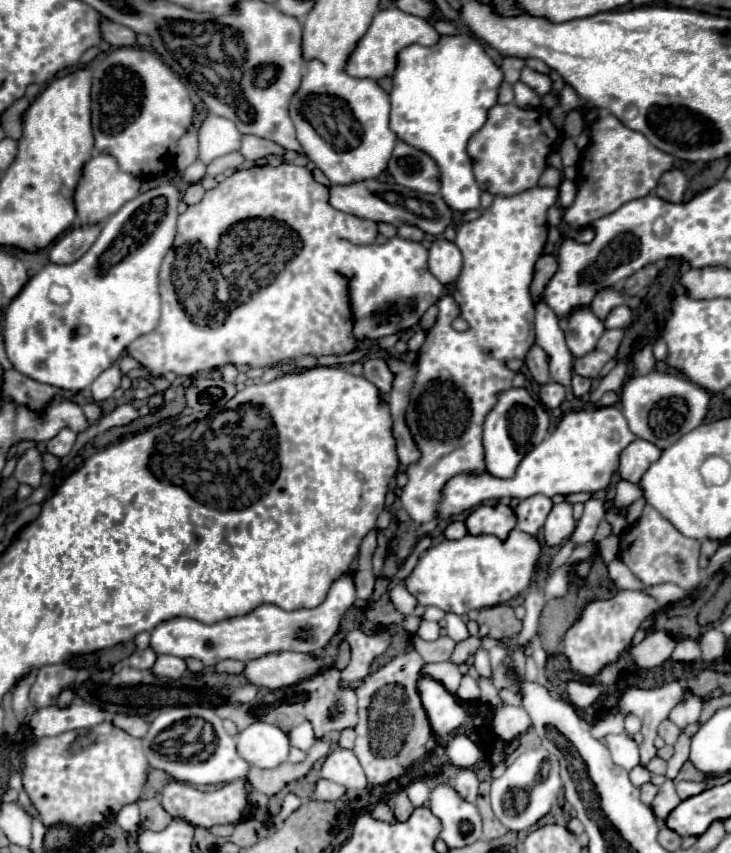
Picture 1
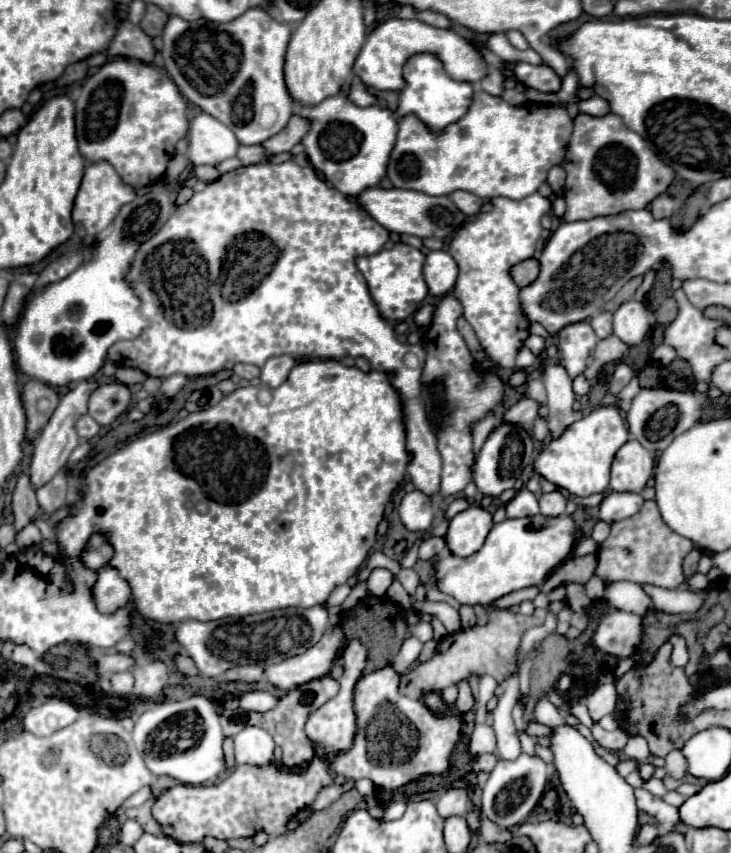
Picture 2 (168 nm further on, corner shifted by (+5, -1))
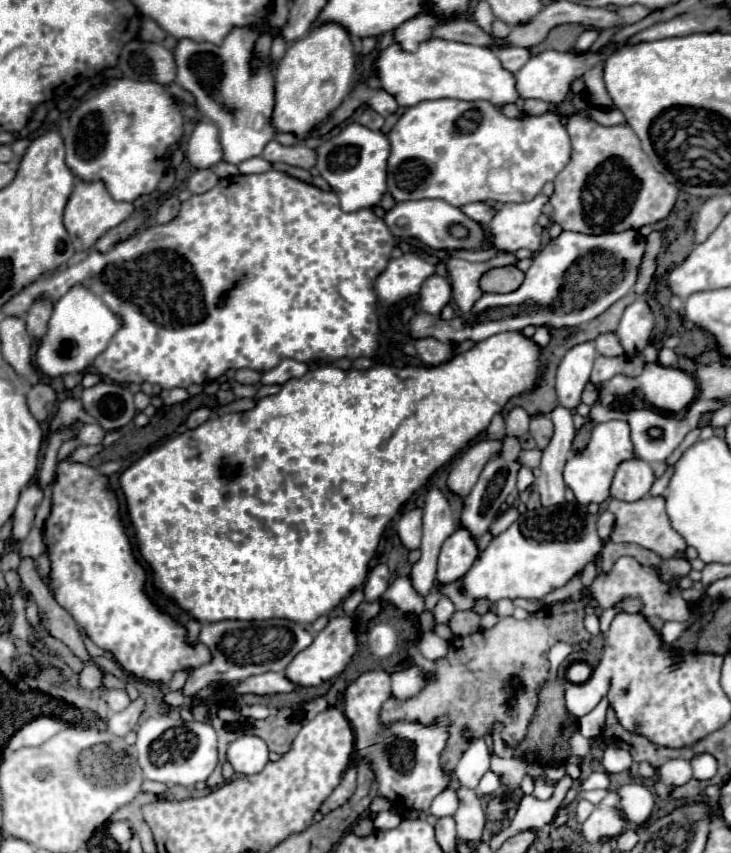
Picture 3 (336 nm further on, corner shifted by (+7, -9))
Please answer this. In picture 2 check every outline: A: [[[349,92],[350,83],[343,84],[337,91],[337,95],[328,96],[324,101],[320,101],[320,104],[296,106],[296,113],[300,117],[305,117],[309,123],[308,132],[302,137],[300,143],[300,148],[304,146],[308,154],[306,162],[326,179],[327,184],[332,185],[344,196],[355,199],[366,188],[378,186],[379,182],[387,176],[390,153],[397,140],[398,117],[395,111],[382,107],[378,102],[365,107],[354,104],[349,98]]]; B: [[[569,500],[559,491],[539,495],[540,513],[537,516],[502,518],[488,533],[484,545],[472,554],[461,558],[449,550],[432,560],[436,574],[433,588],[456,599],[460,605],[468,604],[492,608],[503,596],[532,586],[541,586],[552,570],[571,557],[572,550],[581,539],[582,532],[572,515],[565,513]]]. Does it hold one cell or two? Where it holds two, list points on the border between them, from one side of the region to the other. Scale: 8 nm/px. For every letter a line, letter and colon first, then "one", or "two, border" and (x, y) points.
A: one
B: two, border (565, 513), (555, 517), (546, 517), (540, 514)

